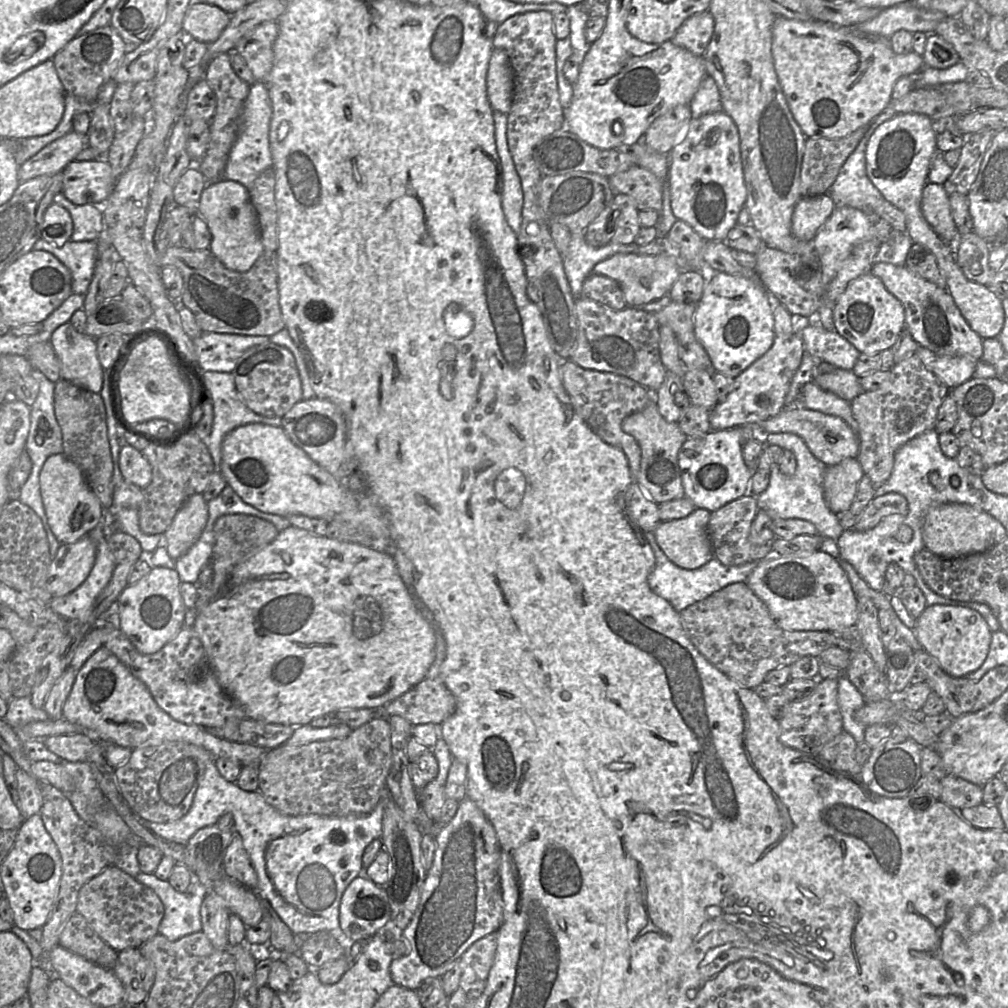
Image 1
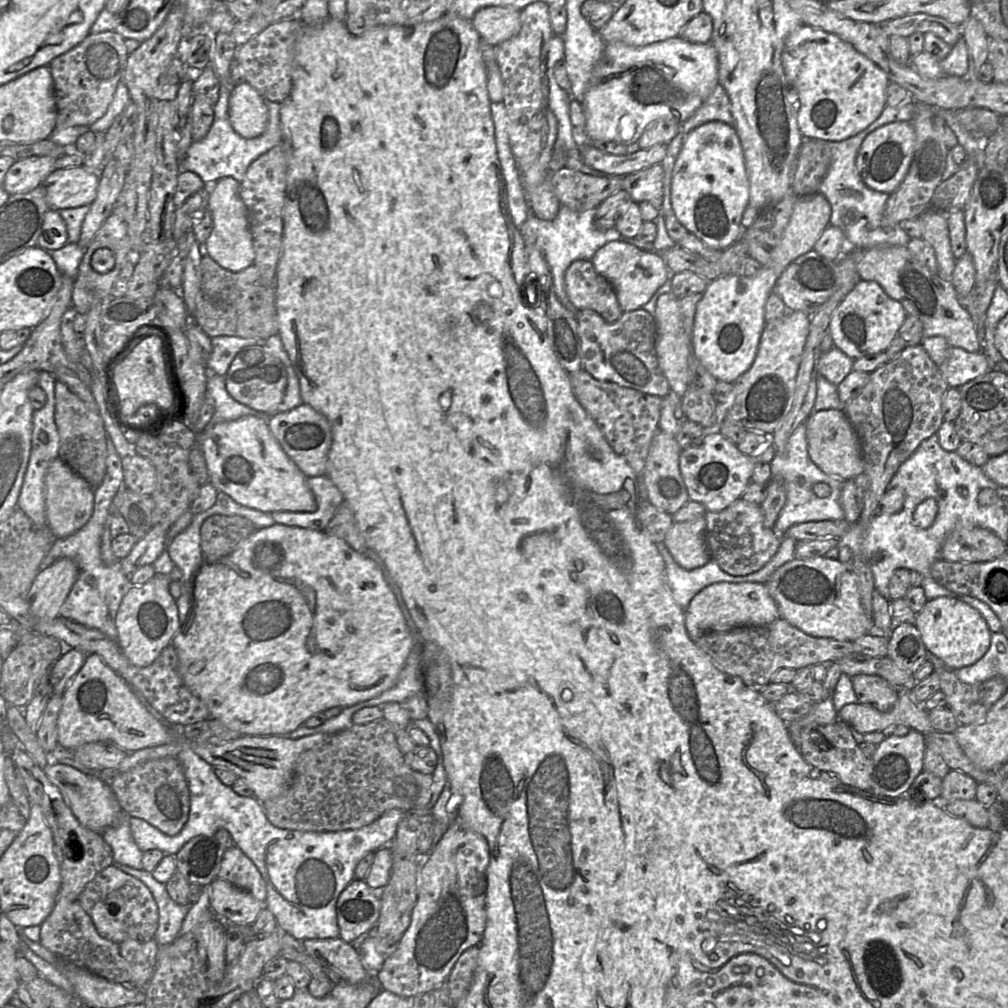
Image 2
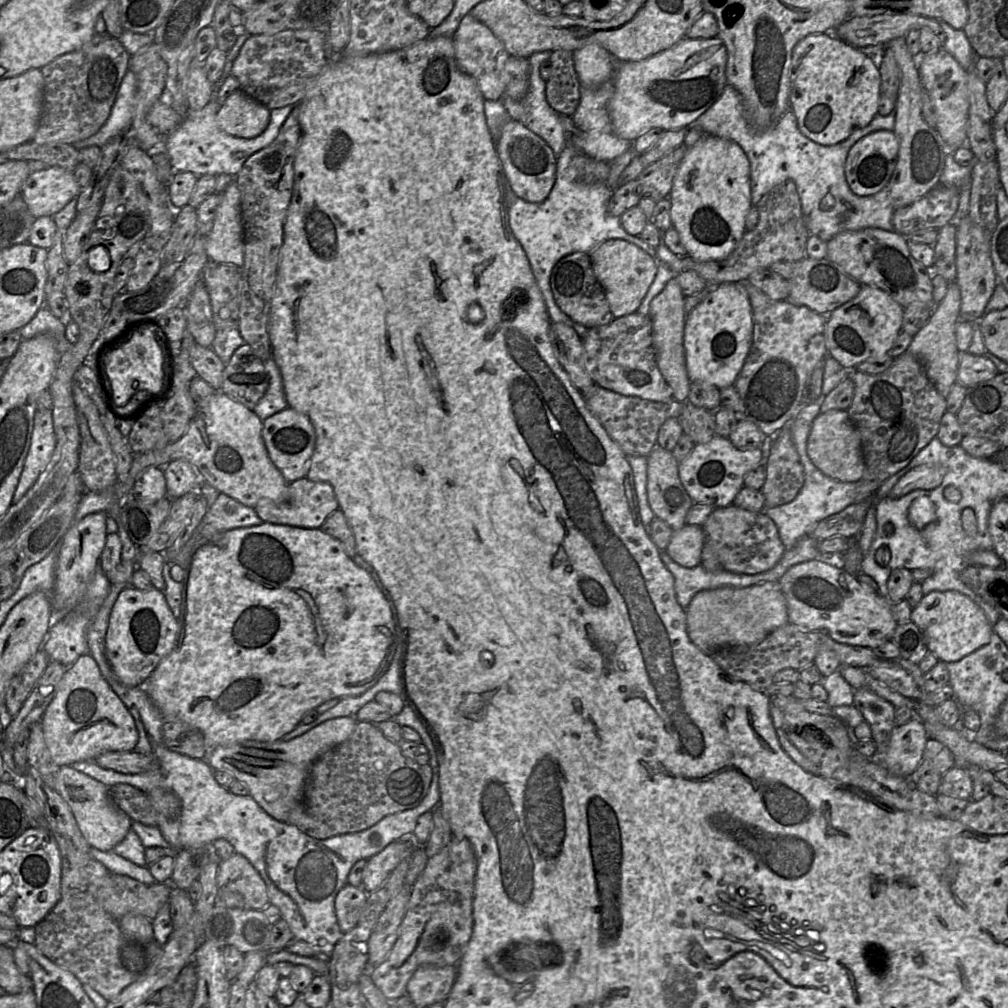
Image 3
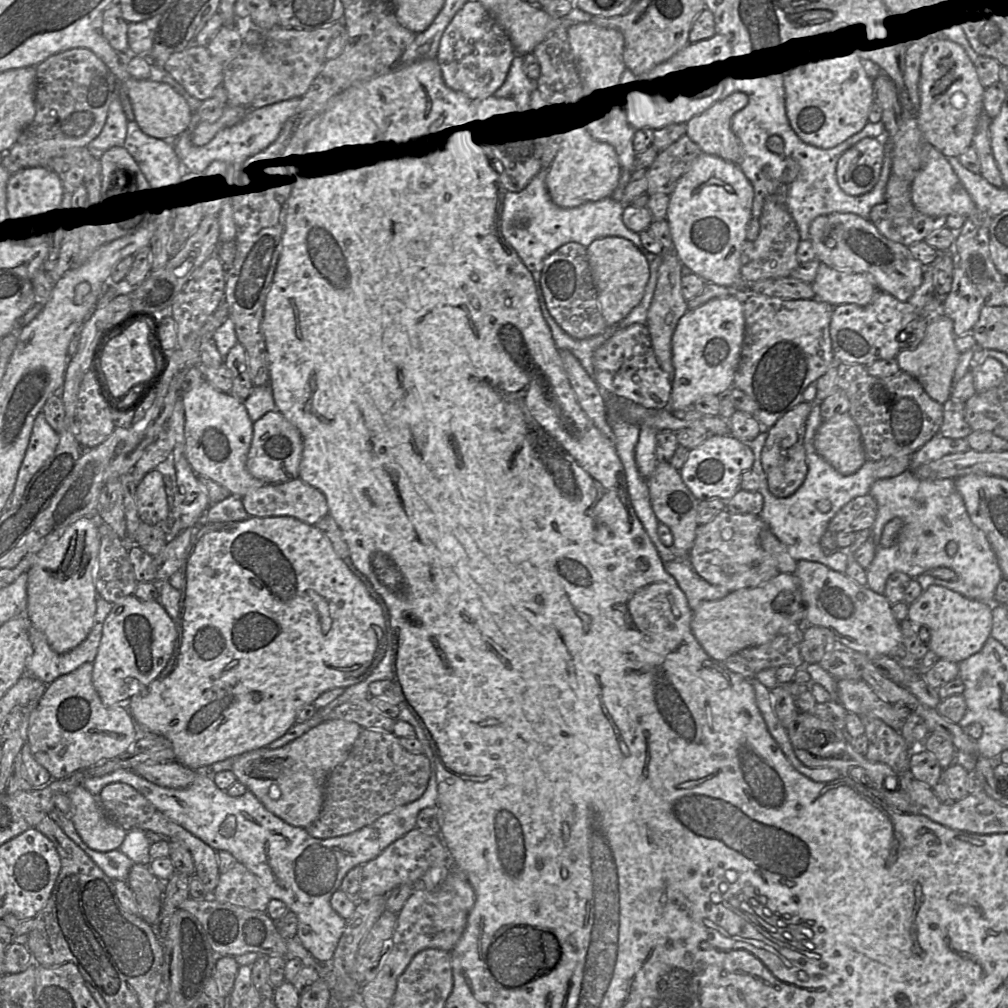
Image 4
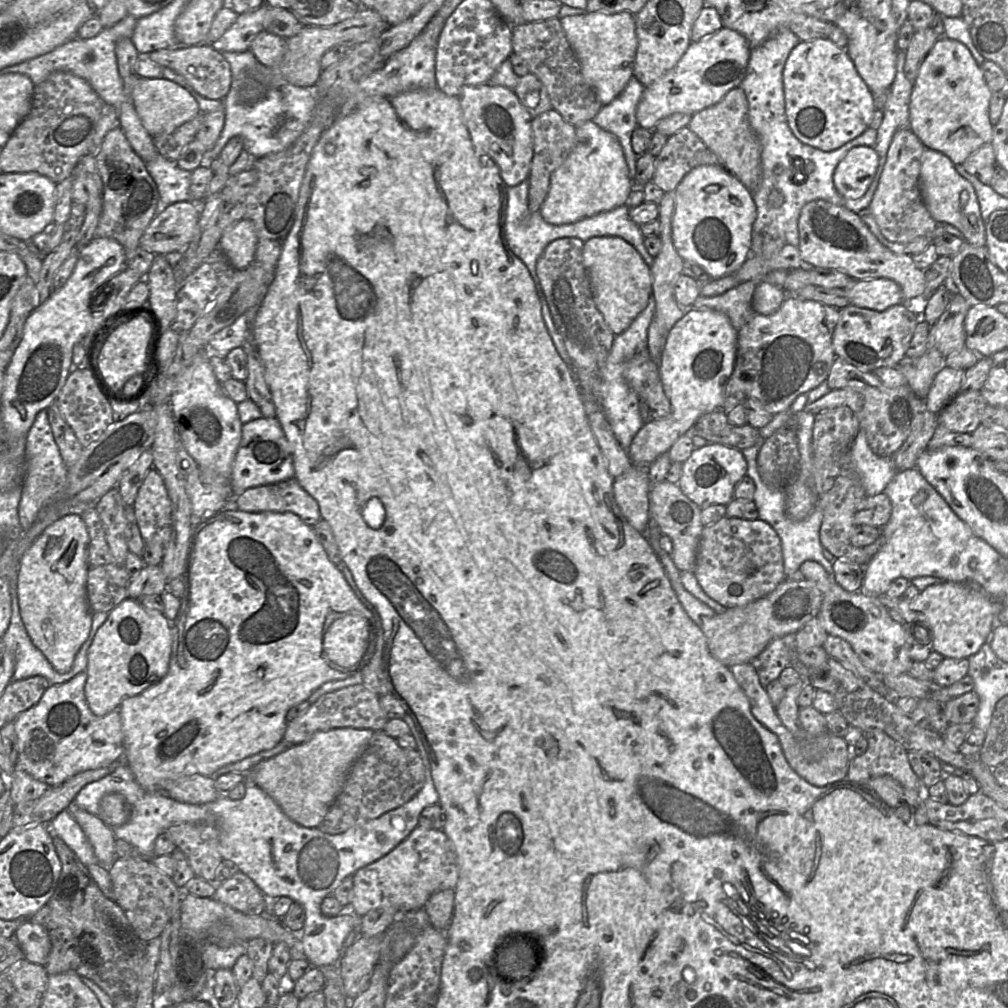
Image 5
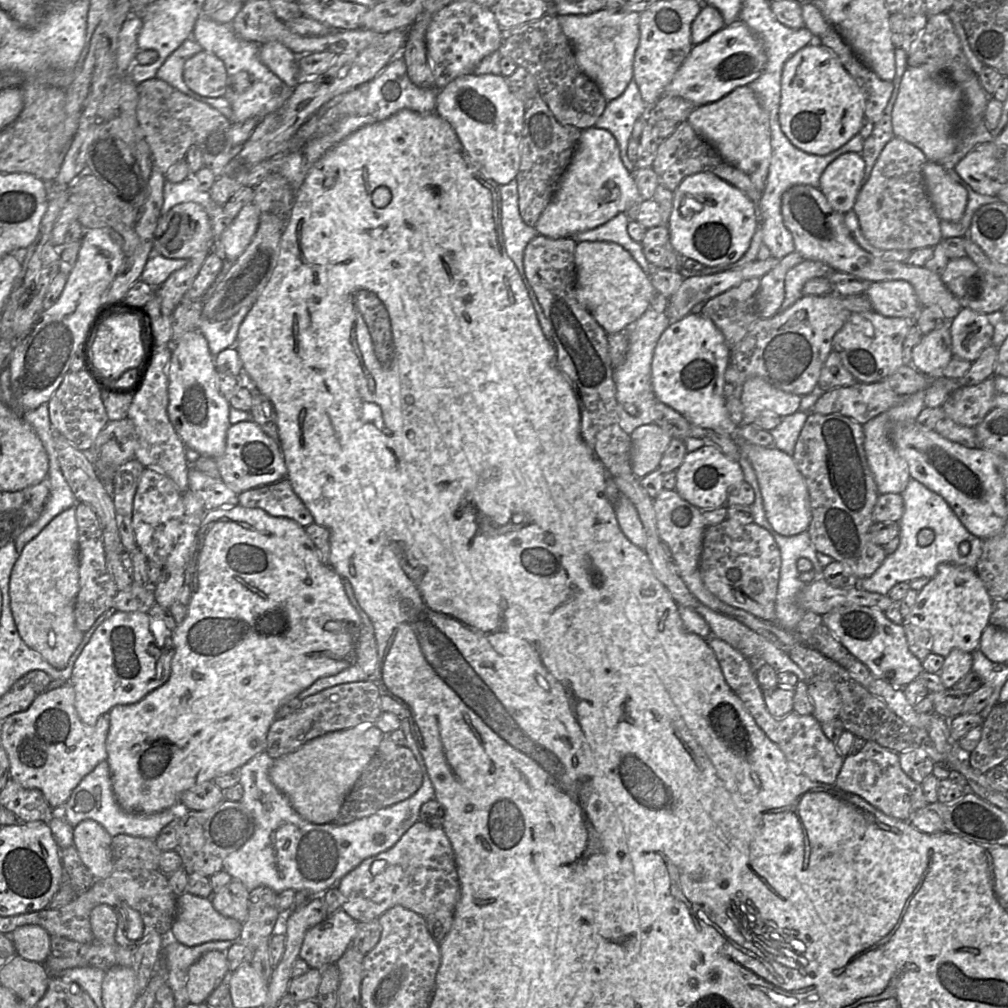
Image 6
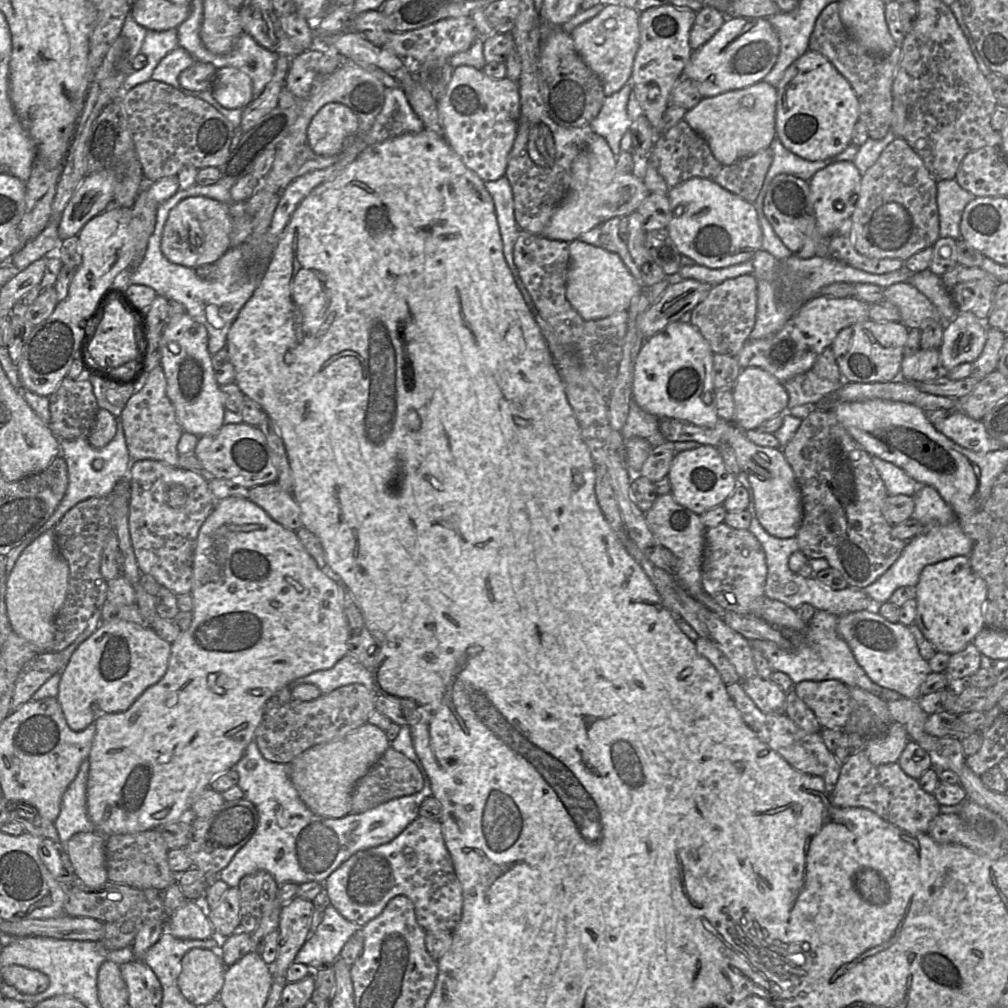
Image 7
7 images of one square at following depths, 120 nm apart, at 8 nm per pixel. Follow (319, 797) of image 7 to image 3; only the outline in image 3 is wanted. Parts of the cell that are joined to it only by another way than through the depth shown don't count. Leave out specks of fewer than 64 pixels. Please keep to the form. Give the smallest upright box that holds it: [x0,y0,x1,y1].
[205,717,357,823]

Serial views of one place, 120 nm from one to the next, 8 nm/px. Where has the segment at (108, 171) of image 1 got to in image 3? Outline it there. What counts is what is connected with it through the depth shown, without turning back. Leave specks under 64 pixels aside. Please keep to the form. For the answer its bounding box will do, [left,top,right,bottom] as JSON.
[20,166,79,218]

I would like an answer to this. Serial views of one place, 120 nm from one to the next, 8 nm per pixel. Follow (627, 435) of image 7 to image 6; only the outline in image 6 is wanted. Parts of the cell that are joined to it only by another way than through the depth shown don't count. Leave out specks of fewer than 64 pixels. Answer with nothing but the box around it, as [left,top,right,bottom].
[613,308,671,435]

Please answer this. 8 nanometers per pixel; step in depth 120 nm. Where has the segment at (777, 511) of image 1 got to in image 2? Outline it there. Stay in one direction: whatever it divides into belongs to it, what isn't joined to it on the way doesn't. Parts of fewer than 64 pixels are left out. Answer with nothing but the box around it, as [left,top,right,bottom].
[770,423,845,537]

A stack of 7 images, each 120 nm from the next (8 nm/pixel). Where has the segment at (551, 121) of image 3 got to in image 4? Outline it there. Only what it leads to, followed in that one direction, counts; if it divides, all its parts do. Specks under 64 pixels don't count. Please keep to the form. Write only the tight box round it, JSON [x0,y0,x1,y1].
[494,55,536,113]

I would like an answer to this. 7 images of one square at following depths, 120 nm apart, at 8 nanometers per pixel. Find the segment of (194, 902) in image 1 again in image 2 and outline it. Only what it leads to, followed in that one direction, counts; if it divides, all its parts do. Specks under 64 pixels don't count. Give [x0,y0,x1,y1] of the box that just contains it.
[113,862,190,946]

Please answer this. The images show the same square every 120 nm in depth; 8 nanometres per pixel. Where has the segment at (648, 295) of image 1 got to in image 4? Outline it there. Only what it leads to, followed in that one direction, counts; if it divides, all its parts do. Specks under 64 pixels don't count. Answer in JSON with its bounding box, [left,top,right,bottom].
[586,237,650,326]

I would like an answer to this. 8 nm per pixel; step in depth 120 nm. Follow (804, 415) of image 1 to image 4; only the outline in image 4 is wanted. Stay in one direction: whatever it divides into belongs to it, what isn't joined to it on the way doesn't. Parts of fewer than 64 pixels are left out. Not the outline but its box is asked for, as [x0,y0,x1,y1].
[814,412,867,475]

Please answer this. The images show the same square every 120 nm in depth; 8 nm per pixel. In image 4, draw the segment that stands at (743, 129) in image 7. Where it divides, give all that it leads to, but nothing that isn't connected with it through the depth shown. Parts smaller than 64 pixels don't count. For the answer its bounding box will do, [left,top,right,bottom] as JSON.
[686,92,750,165]

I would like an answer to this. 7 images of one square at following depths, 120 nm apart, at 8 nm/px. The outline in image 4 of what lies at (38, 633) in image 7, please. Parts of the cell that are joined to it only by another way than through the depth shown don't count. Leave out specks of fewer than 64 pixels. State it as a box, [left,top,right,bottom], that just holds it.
[27,519,100,654]

